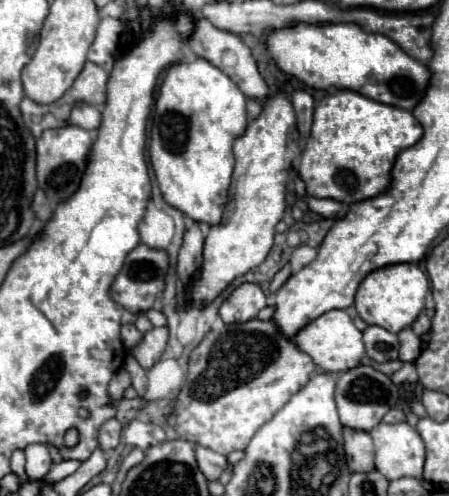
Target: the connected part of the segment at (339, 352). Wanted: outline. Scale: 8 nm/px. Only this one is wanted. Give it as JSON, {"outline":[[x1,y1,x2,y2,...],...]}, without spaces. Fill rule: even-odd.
{"outline":[[330,310,312,320,308,326,304,326,296,336,296,344,300,350,304,350,312,360,328,370,328,372,344,372,350,370,352,366,360,364,360,358,364,356,364,342,362,342,362,332,354,326,352,318,344,310]]}

